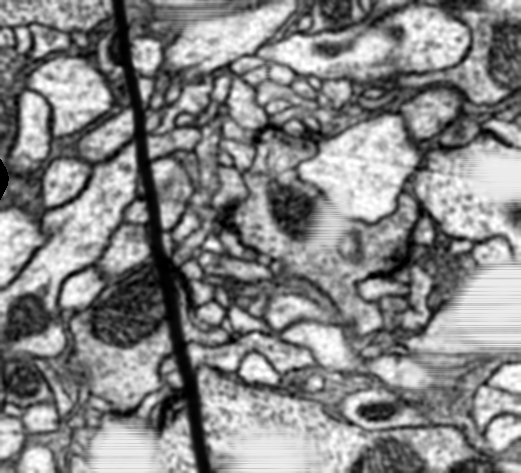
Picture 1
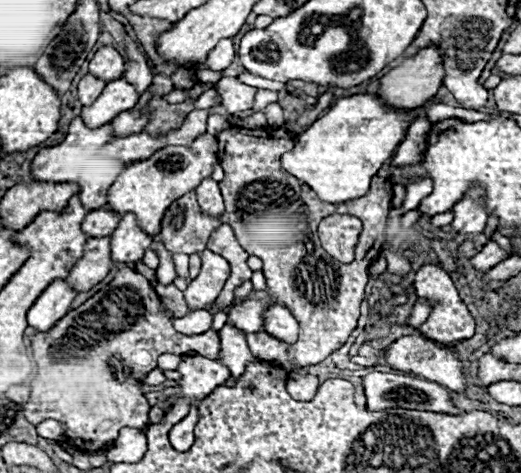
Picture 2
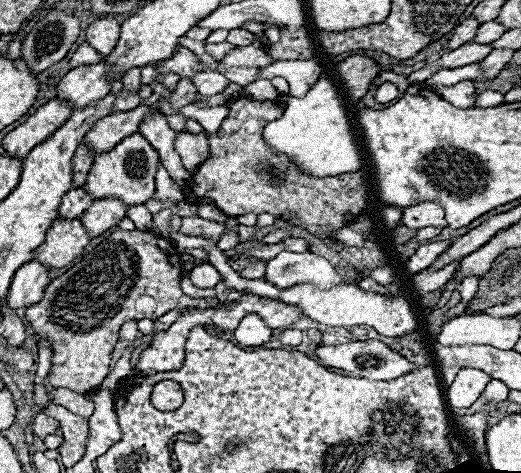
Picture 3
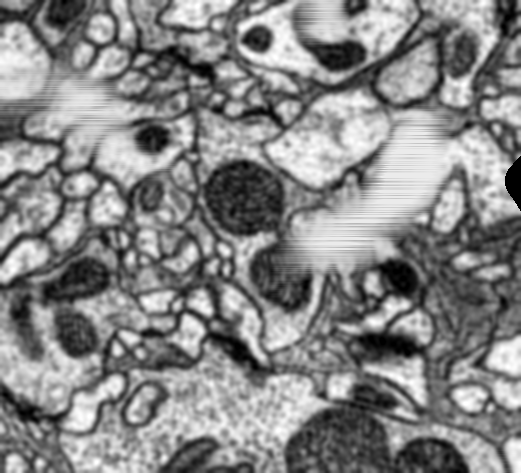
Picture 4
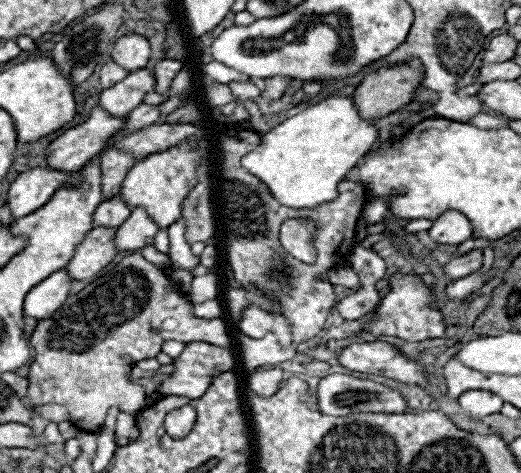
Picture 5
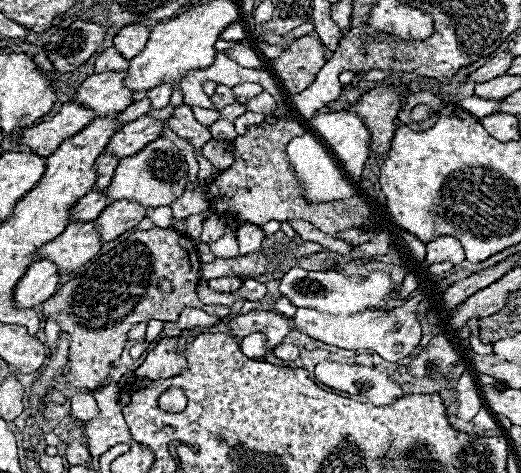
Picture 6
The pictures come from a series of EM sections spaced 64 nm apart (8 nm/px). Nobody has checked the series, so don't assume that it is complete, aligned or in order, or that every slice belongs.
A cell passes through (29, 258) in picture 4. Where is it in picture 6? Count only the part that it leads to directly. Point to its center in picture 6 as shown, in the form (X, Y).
(39, 283)

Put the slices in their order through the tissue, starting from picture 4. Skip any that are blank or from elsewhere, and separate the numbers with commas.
4, 2, 5, 1, 3, 6

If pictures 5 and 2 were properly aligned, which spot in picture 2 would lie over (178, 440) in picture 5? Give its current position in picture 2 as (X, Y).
(180, 451)

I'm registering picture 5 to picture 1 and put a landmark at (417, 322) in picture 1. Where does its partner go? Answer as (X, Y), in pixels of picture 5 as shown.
(368, 308)

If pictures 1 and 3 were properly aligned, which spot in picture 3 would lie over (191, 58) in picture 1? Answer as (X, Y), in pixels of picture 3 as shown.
(149, 31)

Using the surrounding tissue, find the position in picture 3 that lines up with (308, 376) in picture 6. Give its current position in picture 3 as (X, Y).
(307, 357)

